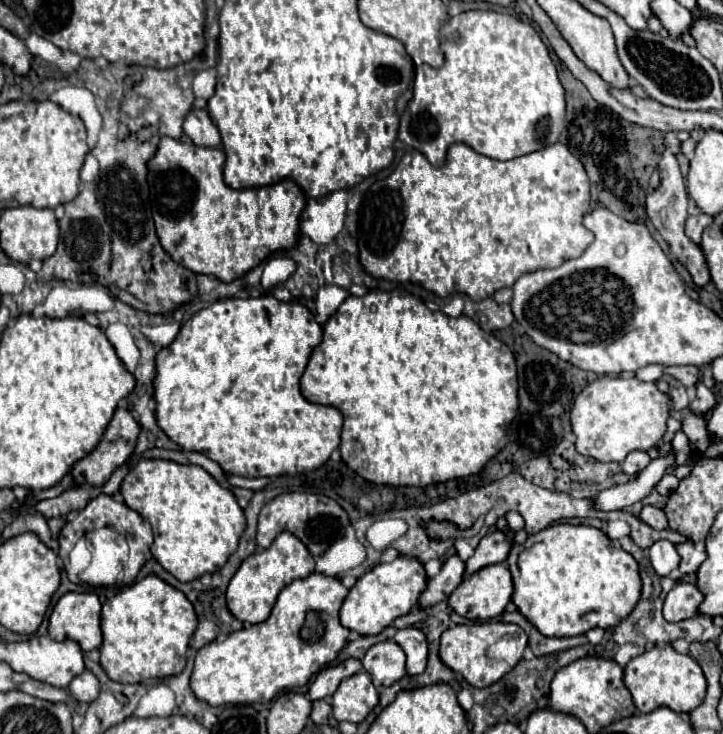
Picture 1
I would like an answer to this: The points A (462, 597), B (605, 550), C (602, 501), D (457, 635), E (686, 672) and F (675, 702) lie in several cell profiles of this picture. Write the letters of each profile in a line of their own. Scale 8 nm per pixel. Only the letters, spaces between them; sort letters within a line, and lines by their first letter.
A
B
C
D
E F

